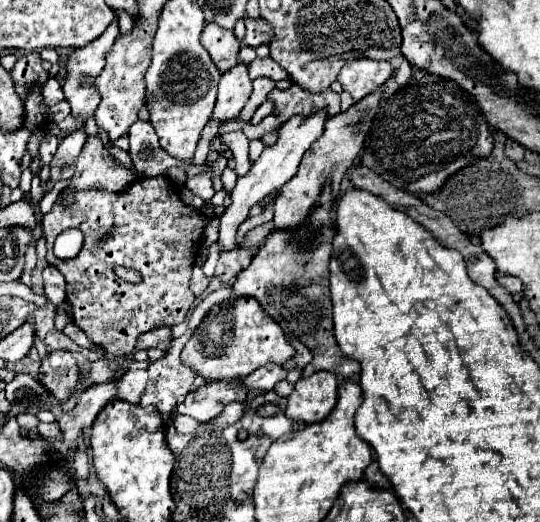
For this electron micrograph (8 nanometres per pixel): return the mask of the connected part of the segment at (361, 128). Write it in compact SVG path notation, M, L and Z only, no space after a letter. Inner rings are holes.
M383 88L371 92L367 98L355 102L347 112L327 118L323 136L319 140L315 140L311 144L311 148L305 152L299 172L295 174L295 178L291 178L291 182L287 182L287 186L281 188L281 196L273 204L273 210L275 210L273 224L277 230L299 230L301 226L305 226L307 216L311 214L315 202L319 200L319 194L327 180L331 182L333 196L339 194L339 184L341 184L345 172L355 164L355 158L363 146L365 134L379 110L381 98L383 98Z

